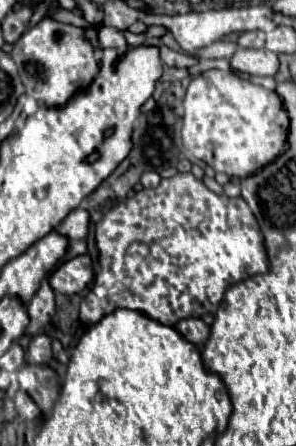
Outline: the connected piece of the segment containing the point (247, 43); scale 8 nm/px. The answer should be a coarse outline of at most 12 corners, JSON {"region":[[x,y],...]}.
{"region":[[261,31],[241,33],[239,47],[263,47],[265,35]]}

